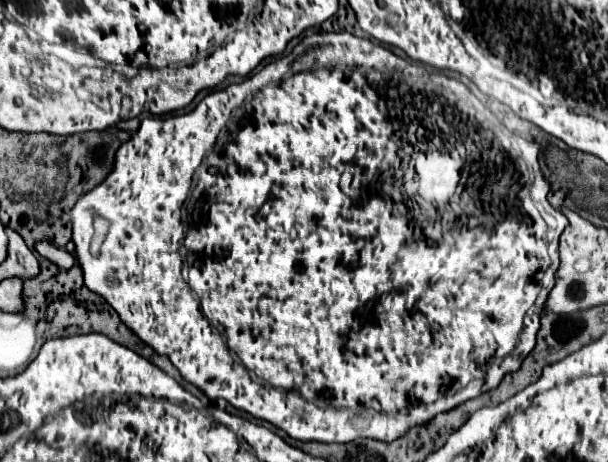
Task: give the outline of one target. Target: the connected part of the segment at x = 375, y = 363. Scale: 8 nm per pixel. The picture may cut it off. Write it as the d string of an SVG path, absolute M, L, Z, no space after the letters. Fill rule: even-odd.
M321 32L324 33L324 46L316 46L310 48L308 44L308 50L306 46L301 46L301 42L295 46L290 54L287 56L282 56L270 62L270 66L266 66L262 72L258 72L256 76L248 78L246 82L234 83L232 86L224 88L224 90L216 90L216 92L210 92L192 112L186 112L186 114L176 114L176 116L168 116L167 118L162 118L161 116L154 116L152 114L146 114L142 117L140 128L138 132L126 142L120 146L120 150L116 152L116 164L114 164L114 170L108 174L108 178L98 184L92 192L84 194L74 210L72 210L72 240L76 244L76 254L78 254L78 260L80 260L80 266L82 266L82 272L84 272L84 278L86 278L86 286L90 290L94 290L96 294L104 296L112 306L114 310L120 314L122 322L134 330L136 336L142 338L142 342L146 342L148 346L152 346L158 354L164 354L170 358L170 362L180 370L182 378L200 386L202 392L210 398L210 400L226 400L230 402L234 408L238 410L244 410L248 414L252 414L254 418L262 418L262 420L268 420L270 424L274 424L276 428L288 432L292 438L296 440L302 440L302 442L308 442L308 440L318 440L318 442L350 442L350 440L356 440L356 438L372 438L372 440L384 440L384 442L390 442L390 440L396 440L398 436L402 436L402 432L406 432L408 428L412 426L418 426L418 424L424 424L428 422L430 418L434 418L436 414L440 412L446 412L458 404L462 404L464 400L468 398L474 398L494 386L500 384L500 380L504 378L506 372L512 372L512 370L518 370L522 360L528 356L528 352L534 348L536 345L536 330L540 326L541 314L543 313L543 307L548 297L548 292L550 288L554 286L554 274L558 270L558 238L562 234L562 230L568 226L569 221L560 210L552 208L550 202L547 200L548 186L546 186L546 180L542 178L542 172L540 172L540 166L538 166L538 146L536 144L528 144L526 140L522 140L520 136L516 136L514 132L510 132L462 82L456 82L448 76L442 76L442 74L434 74L434 80L430 76L430 72L424 68L424 66L418 66L418 64L410 64L408 60L396 56L394 52L390 52L388 48L380 46L380 44L374 44L372 40L368 38L358 38L354 34L346 34L346 32ZM198 168L198 182L194 186L194 198L188 198L190 194L190 188L192 188L192 180L194 180L194 172ZM96 216L104 218L106 222L110 222L108 226L108 232L104 236L104 240L100 244L94 246L94 220ZM182 240L184 240L184 248L186 248L186 258L188 258L188 280L190 284L182 278L182 256L180 256L180 248L182 248ZM208 320L212 322L212 326L216 326L220 330L220 336L218 332L212 330L212 326L208 324Z

